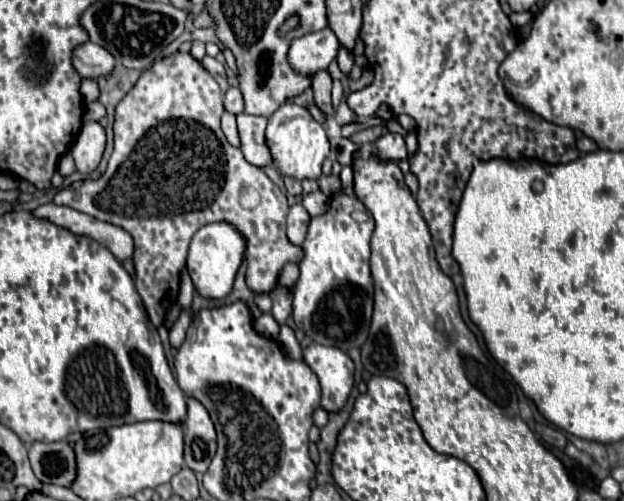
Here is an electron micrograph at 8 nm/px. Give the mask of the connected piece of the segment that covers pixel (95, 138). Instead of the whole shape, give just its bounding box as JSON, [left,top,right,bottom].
[70,121,106,173]

